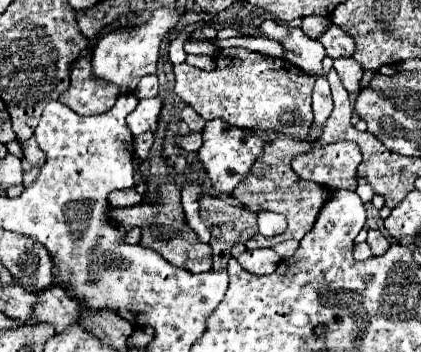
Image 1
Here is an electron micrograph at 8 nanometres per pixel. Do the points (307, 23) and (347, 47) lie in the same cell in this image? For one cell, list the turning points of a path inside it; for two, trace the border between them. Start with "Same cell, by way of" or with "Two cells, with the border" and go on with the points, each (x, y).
Two cells, with the border (319, 39), (324, 35), (324, 32), (326, 32), (326, 30), (328, 30), (328, 28), (330, 28), (330, 26), (333, 25)

